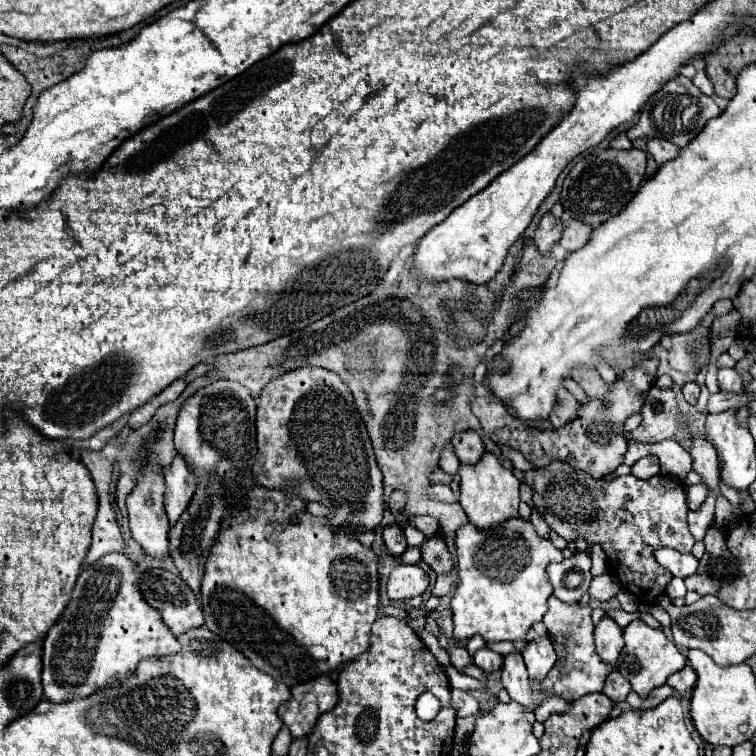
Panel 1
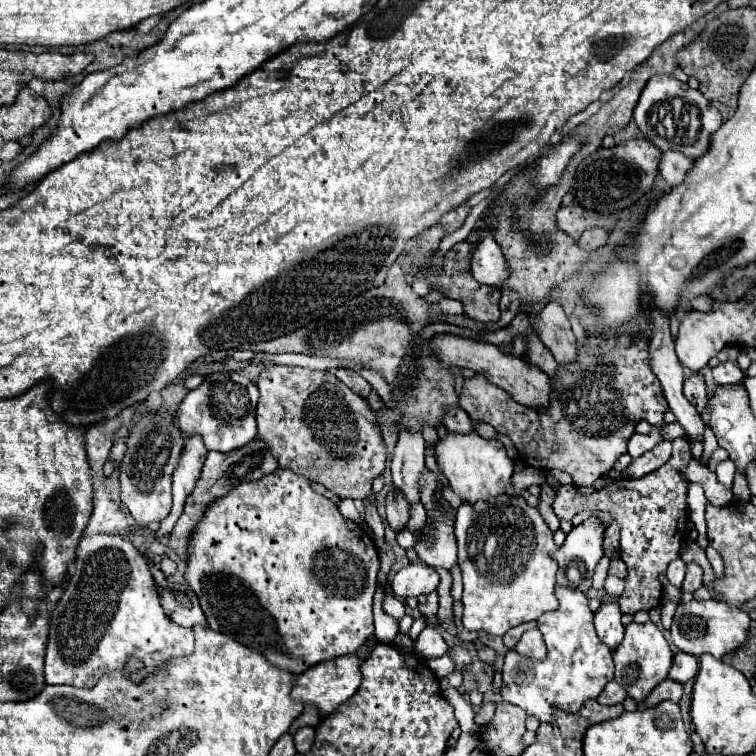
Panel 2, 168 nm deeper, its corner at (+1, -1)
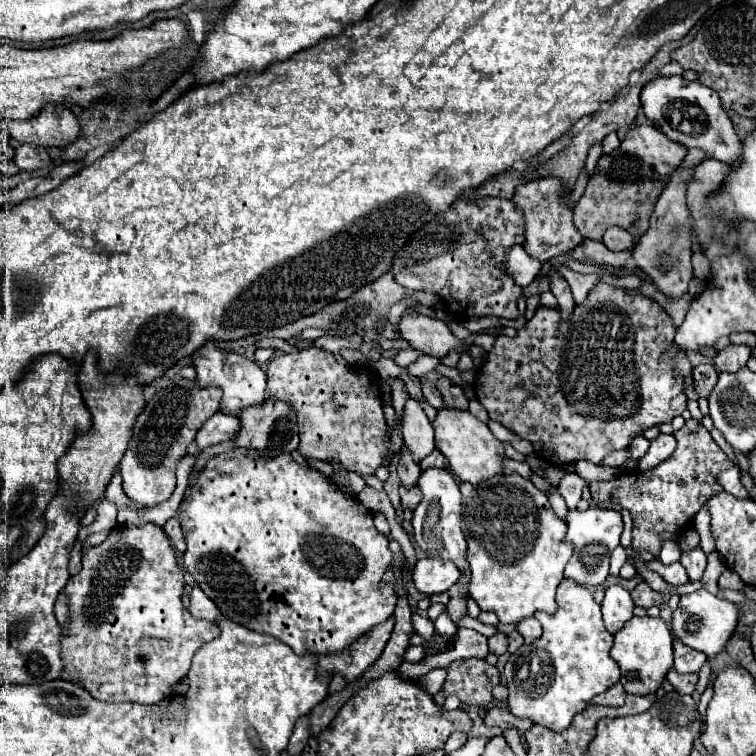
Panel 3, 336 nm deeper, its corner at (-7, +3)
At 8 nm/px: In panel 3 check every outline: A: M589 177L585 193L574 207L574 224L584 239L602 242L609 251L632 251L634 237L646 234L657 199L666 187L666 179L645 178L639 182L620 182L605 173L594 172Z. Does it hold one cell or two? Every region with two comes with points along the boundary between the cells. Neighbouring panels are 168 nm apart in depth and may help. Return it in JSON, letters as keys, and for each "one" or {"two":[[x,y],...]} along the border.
{"A":{"two":[[634,236],[619,225],[611,225],[603,233],[602,241]]}}

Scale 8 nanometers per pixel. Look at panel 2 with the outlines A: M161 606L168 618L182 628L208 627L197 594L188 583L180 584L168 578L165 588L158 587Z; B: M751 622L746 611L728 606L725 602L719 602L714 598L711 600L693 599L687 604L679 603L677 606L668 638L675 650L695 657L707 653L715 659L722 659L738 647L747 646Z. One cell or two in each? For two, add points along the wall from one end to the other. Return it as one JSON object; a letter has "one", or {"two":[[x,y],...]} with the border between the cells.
{"A":"one","B":"one"}

